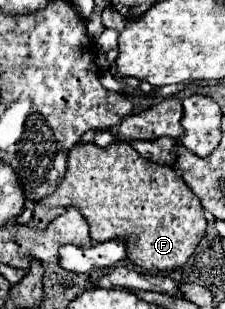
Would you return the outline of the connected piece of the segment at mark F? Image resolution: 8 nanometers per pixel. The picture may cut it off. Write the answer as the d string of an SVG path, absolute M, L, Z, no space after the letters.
M120 142L120 144L112 144L108 148L98 148L96 144L78 144L70 150L70 156L68 156L68 170L66 170L66 176L62 178L62 182L58 184L58 188L54 190L54 194L46 196L46 200L40 200L36 206L34 206L34 218L32 218L32 224L36 228L46 228L56 216L60 216L62 212L66 212L68 208L78 208L82 212L82 216L86 218L88 226L90 226L90 238L96 240L96 242L106 242L106 240L114 240L114 238L124 238L126 240L126 256L128 260L146 270L146 272L152 272L152 270L182 270L188 262L188 258L192 256L192 252L196 250L200 238L204 236L206 232L206 218L202 214L202 204L198 204L198 198L194 196L194 192L190 192L190 188L186 188L186 182L178 176L178 172L174 168L166 168L166 166L160 166L160 164L150 164L150 160L142 158L130 144L126 142Z

